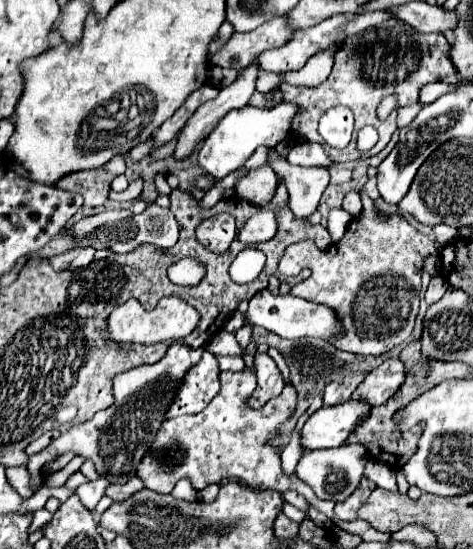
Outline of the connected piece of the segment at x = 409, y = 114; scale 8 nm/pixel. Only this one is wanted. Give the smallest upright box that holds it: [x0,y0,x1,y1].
[397,102,423,129]

